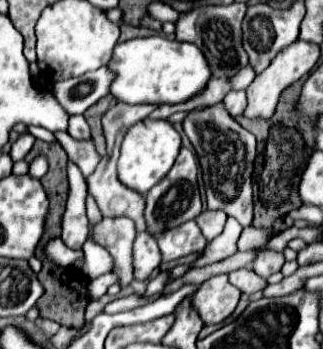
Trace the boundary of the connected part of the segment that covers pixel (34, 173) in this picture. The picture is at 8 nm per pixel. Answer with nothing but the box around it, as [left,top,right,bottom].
[29,156,47,180]

